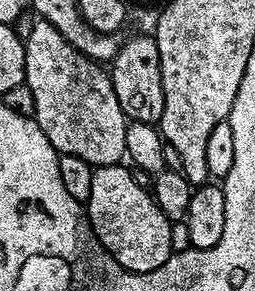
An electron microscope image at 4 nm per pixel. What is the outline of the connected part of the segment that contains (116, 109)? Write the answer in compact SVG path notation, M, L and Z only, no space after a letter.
M36 18L34 20L31 34L29 38L24 40L24 47L26 49L26 77L24 82L33 93L35 109L33 118L38 127L42 129L42 132L49 138L55 151L60 154L81 157L82 160L85 160L86 163L90 164L92 167L112 167L120 164L126 156L125 129L127 128L129 120L127 115L124 113L124 110L121 109L120 102L117 101L117 95L113 91L111 76L108 73L108 70L103 68L96 60L88 58L87 55L81 54L78 49L69 45L61 33L57 32L57 29L53 28L53 25L50 25L49 22L41 18Z

